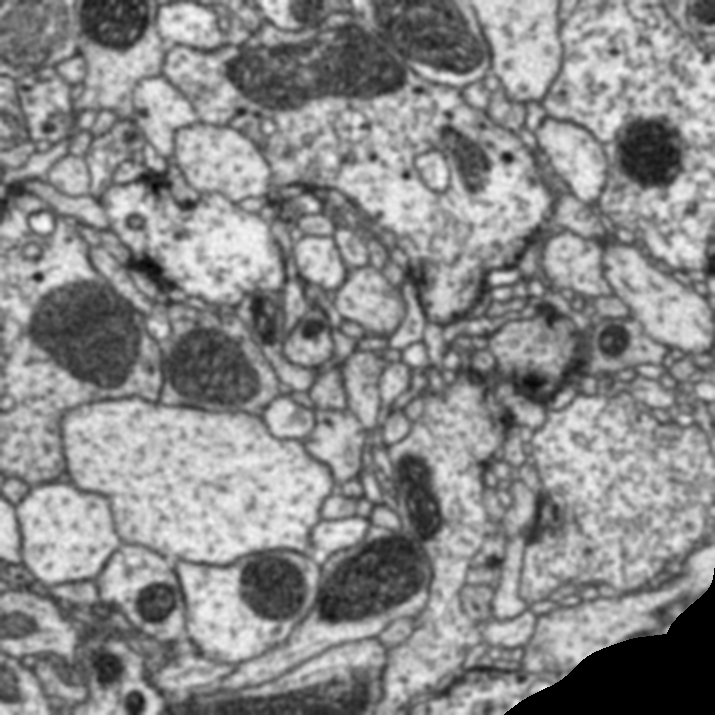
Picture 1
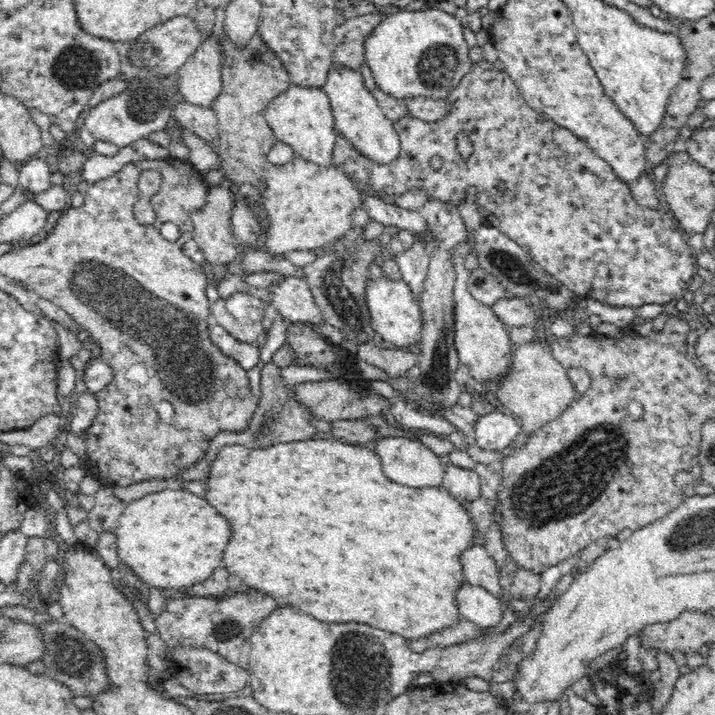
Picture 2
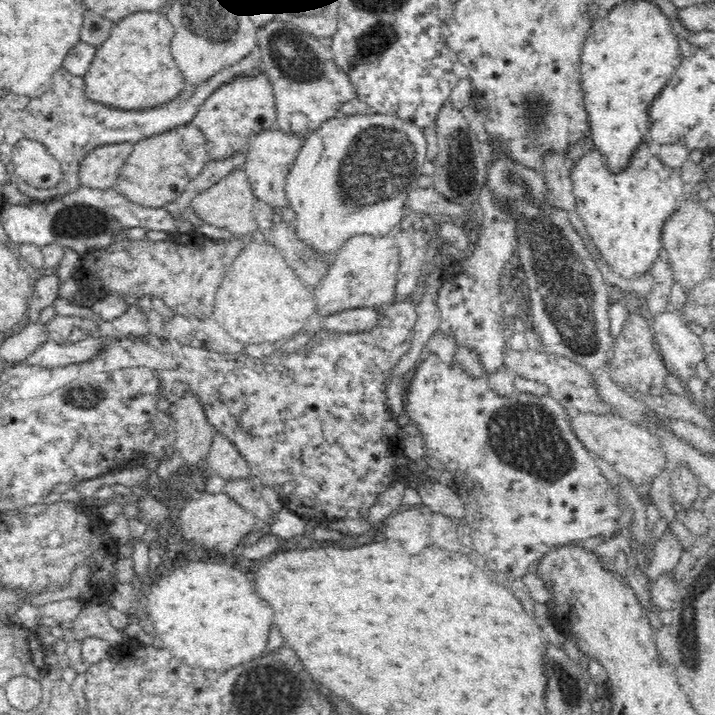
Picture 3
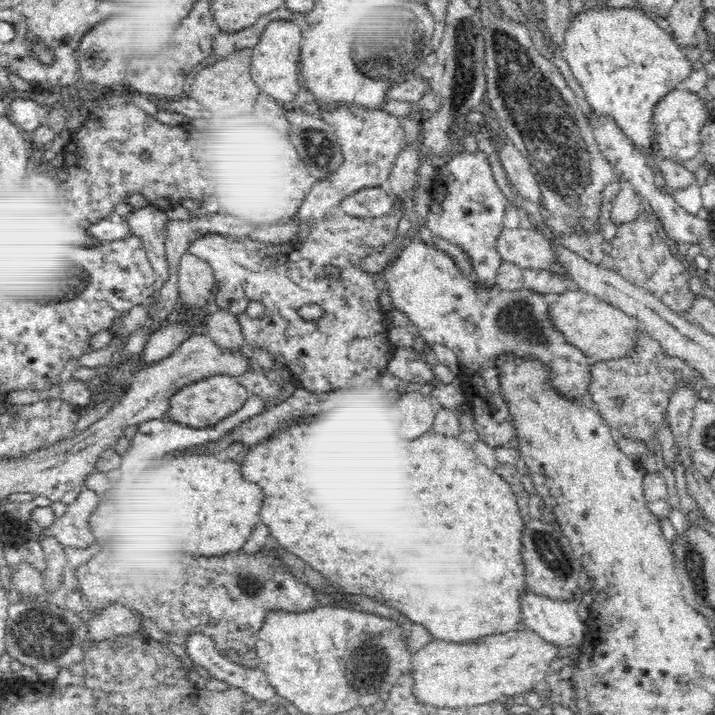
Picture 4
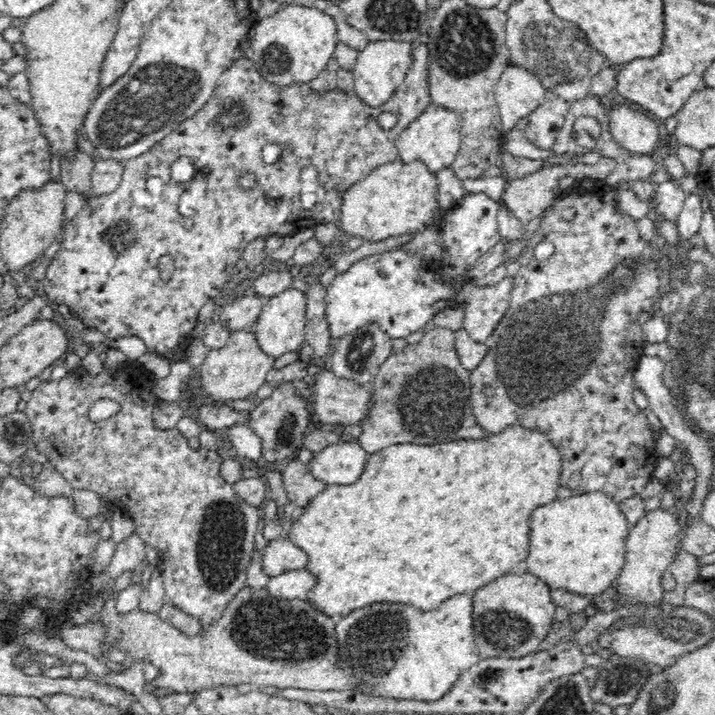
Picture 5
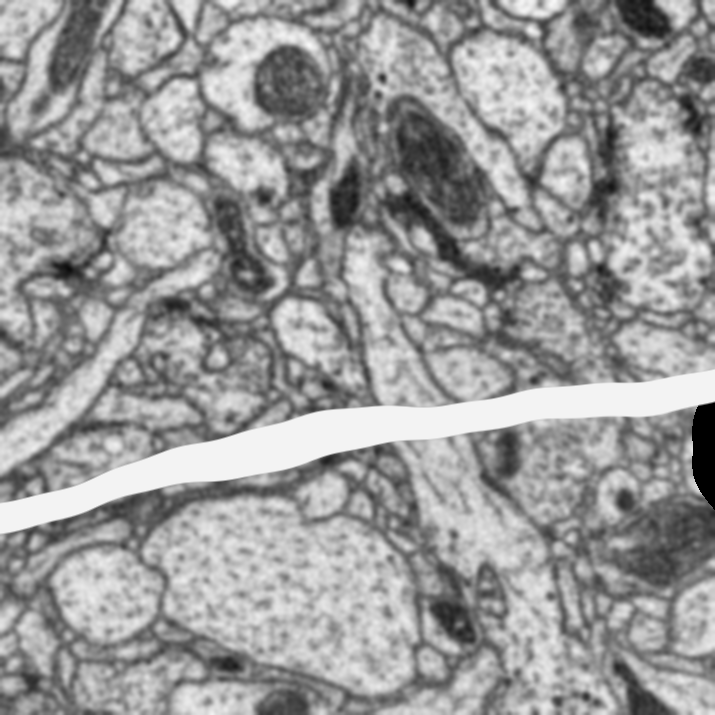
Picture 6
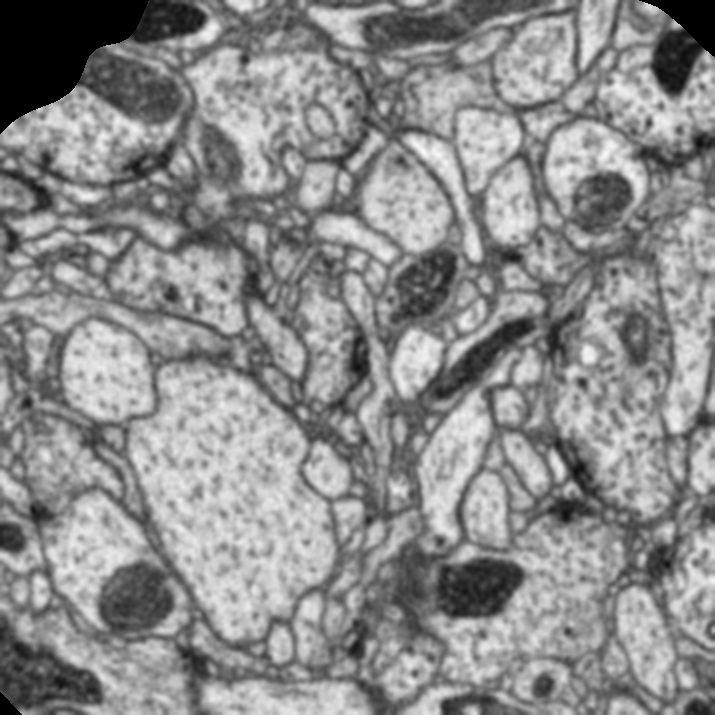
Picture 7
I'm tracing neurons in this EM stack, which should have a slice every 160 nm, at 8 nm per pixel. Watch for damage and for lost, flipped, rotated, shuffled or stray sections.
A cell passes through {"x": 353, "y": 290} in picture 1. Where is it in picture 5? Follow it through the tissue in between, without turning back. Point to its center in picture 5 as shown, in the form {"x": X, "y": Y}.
{"x": 235, "y": 372}

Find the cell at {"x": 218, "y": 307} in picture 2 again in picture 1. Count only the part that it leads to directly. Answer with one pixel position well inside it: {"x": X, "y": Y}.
{"x": 104, "y": 263}

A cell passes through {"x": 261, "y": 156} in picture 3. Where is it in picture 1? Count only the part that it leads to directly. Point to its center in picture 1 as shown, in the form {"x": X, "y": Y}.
{"x": 160, "y": 109}

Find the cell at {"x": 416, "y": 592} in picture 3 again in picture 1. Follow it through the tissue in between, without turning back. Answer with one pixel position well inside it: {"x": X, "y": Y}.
{"x": 209, "y": 487}

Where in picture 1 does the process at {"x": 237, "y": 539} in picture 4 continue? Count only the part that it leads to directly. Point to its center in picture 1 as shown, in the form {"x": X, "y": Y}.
{"x": 67, "y": 534}

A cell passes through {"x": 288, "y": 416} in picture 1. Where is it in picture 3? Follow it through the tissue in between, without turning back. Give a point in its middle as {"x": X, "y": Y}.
{"x": 411, "y": 528}

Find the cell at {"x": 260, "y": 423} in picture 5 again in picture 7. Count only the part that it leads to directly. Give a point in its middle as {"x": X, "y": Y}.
{"x": 519, "y": 319}

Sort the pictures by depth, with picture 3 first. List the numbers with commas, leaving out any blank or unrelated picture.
3, 4, 6, 7, 2, 5, 1

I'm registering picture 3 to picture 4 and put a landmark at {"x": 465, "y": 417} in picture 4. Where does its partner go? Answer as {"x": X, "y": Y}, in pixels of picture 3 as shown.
{"x": 466, "y": 529}

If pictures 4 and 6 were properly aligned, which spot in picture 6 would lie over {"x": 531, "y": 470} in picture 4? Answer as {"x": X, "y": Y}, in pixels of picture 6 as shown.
{"x": 441, "y": 547}

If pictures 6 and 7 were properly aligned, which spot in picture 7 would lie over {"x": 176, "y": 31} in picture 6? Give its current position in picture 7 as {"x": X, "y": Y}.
{"x": 552, "y": 86}

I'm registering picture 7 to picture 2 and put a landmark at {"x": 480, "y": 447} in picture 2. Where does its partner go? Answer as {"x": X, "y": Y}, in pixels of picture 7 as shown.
{"x": 387, "y": 504}

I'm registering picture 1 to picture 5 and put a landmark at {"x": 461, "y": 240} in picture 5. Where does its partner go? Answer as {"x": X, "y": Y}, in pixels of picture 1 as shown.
{"x": 146, "y": 217}

